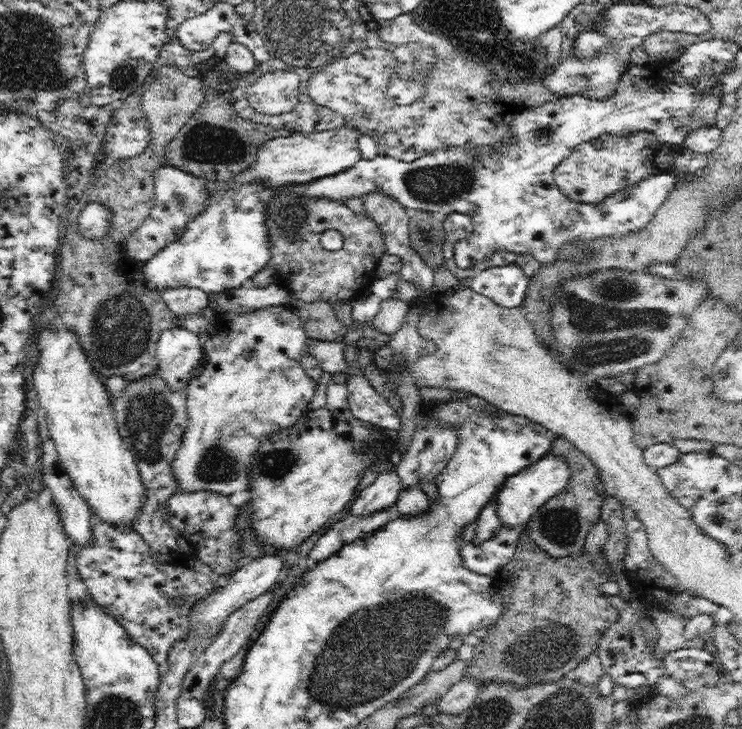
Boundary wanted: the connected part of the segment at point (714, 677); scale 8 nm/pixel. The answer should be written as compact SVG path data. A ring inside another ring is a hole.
M694 647L664 654L665 674L682 683L690 692L720 684L724 673L716 654Z

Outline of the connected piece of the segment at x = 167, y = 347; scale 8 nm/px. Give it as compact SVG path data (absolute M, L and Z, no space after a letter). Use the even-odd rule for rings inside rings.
M184 328L164 329L156 344L157 375L172 390L184 390L192 374L204 362L203 338Z

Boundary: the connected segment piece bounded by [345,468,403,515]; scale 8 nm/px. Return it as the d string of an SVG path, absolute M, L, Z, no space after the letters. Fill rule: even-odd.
M382 469L373 483L353 499L345 513L363 515L394 508L402 486L400 475L394 469Z

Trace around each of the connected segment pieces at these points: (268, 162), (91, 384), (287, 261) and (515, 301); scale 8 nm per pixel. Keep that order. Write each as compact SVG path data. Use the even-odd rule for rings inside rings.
M353 126L322 130L320 132L292 133L289 137L278 137L262 143L255 161L249 166L253 180L263 182L269 188L306 184L312 180L338 174L352 168L361 158L358 138L361 136Z
M46 328L40 332L37 343L40 346L40 358L38 358L38 364L34 370L32 383L45 414L42 422L46 427L46 432L54 441L60 462L64 464L76 490L90 505L95 520L102 520L116 527L133 528L133 520L138 516L144 500L146 500L145 486L134 456L128 450L128 446L124 444L116 426L116 419L110 408L111 396L106 390L103 380L88 363L84 349L78 343L76 333Z
M280 191L267 202L265 211L272 256L269 266L276 268L276 280L286 284L293 297L310 304L352 301L375 280L376 268L386 249L378 225L368 215L358 215L338 201L296 195L292 191ZM325 230L338 230L344 239L342 249L329 252L321 246L319 237Z
M513 263L488 268L474 278L464 278L461 282L500 307L520 307L528 290L529 277Z

